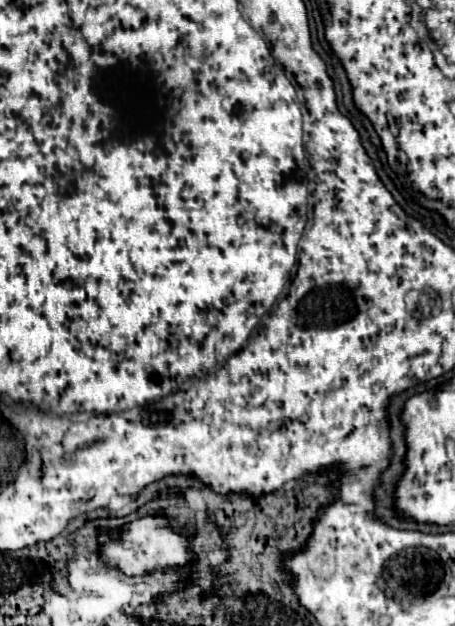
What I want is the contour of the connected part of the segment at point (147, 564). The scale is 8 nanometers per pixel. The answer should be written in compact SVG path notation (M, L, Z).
M147 516L147 518L135 520L125 528L125 534L127 534L127 540L133 544L131 548L123 548L123 544L119 542L117 536L99 536L99 542L101 542L101 550L107 556L109 564L117 566L127 576L147 574L147 572L153 572L159 568L165 570L169 566L185 570L185 564L191 558L191 554L185 550L187 540L183 536L179 536L177 532L173 532L169 528L169 520L163 516Z

